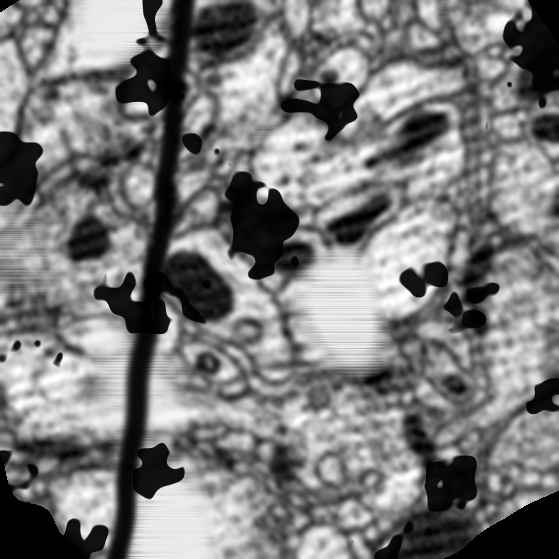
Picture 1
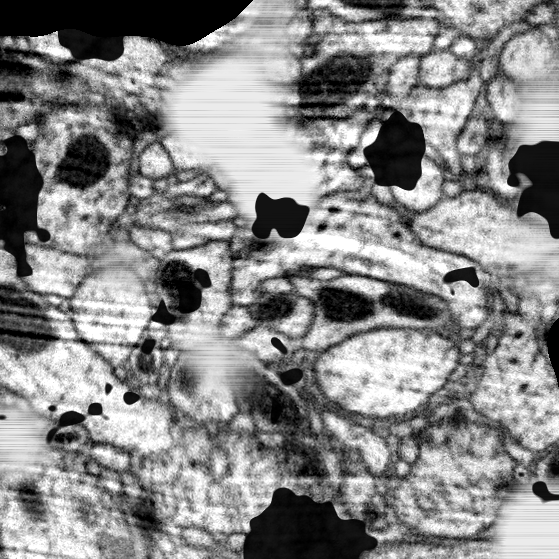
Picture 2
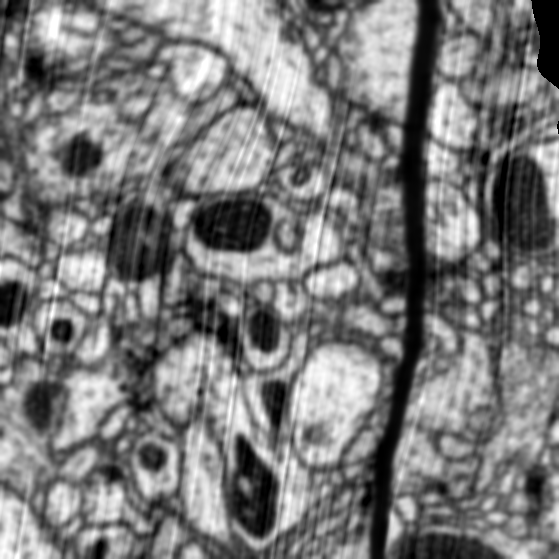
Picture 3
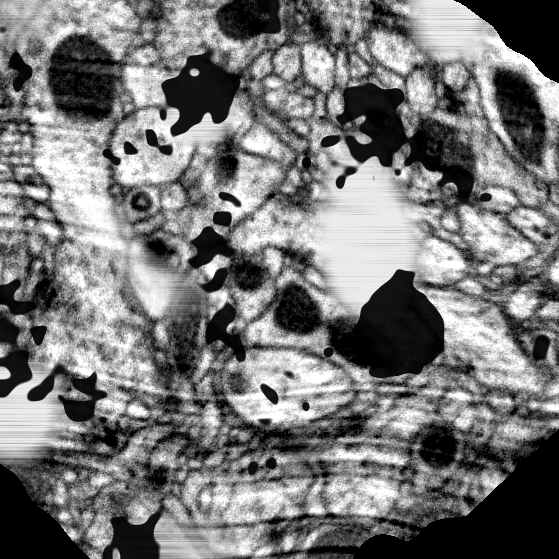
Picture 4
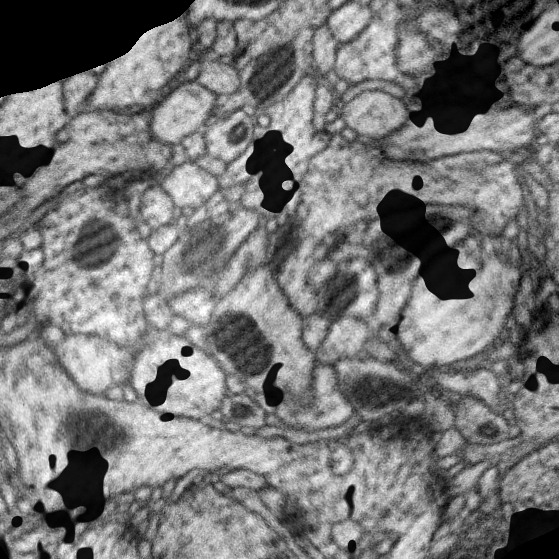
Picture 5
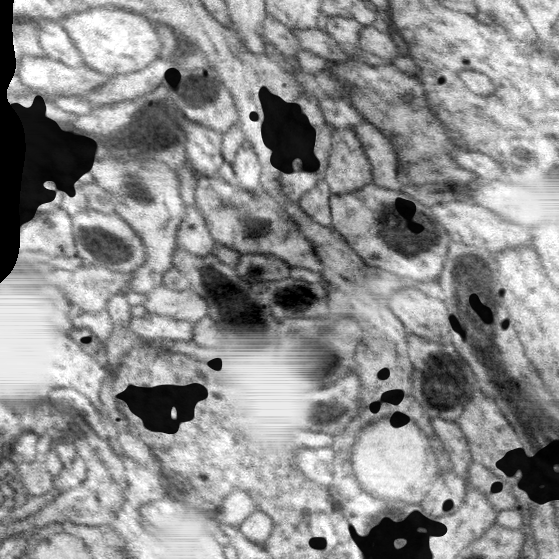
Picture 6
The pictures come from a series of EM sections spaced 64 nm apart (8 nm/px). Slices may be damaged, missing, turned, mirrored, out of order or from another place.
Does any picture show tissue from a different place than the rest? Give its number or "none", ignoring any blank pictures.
6

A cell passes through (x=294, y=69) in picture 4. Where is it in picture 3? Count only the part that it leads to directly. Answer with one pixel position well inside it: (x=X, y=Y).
(x=67, y=226)

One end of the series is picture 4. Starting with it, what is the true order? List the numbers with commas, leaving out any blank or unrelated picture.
4, 2, 5, 1, 3

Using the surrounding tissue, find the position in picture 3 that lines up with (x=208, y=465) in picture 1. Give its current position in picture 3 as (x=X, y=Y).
(x=368, y=98)

